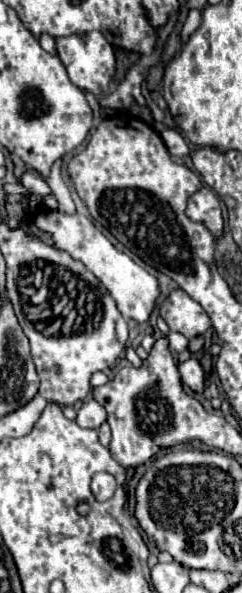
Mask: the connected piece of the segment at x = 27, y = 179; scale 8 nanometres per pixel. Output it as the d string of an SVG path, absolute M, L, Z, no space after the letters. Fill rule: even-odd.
M30 173L23 174L19 182L23 184L32 194L36 194L41 197L44 197L52 192L45 181Z

